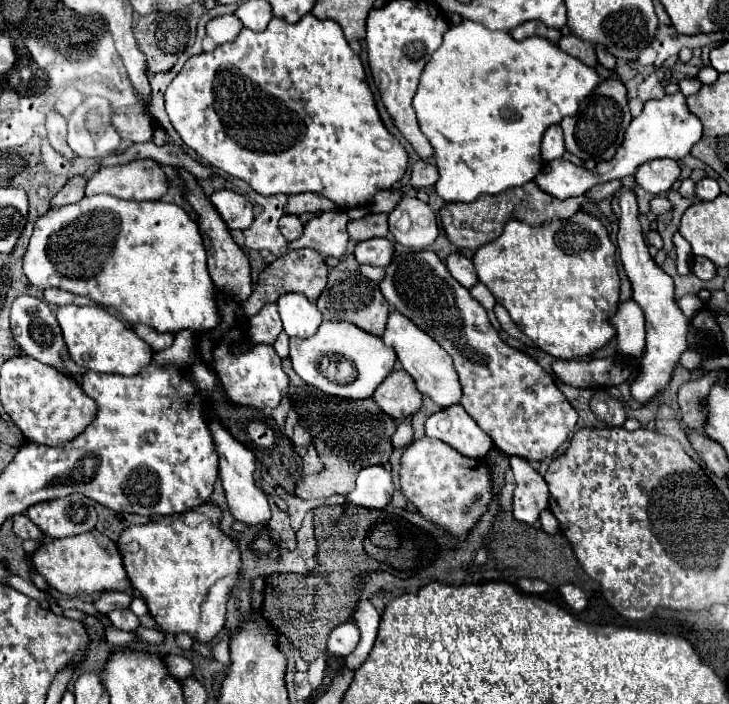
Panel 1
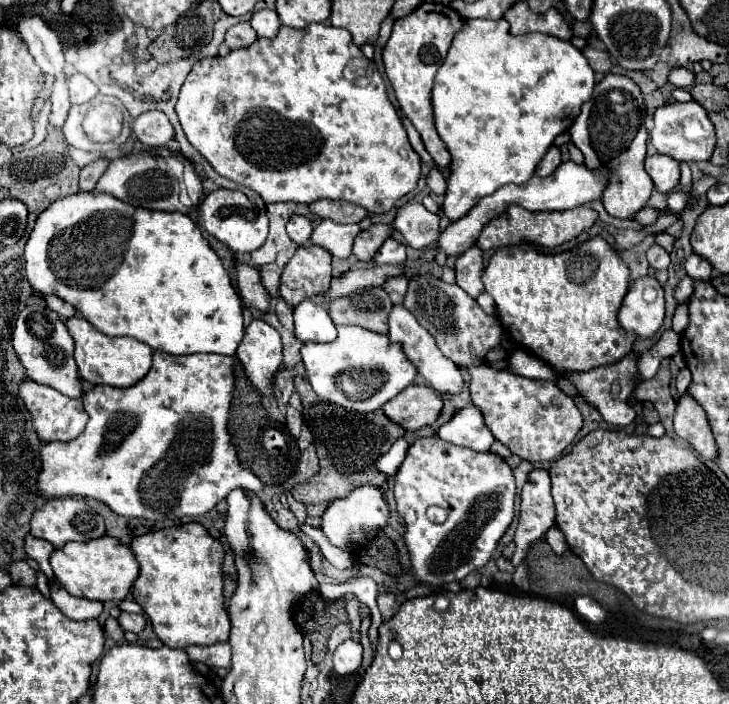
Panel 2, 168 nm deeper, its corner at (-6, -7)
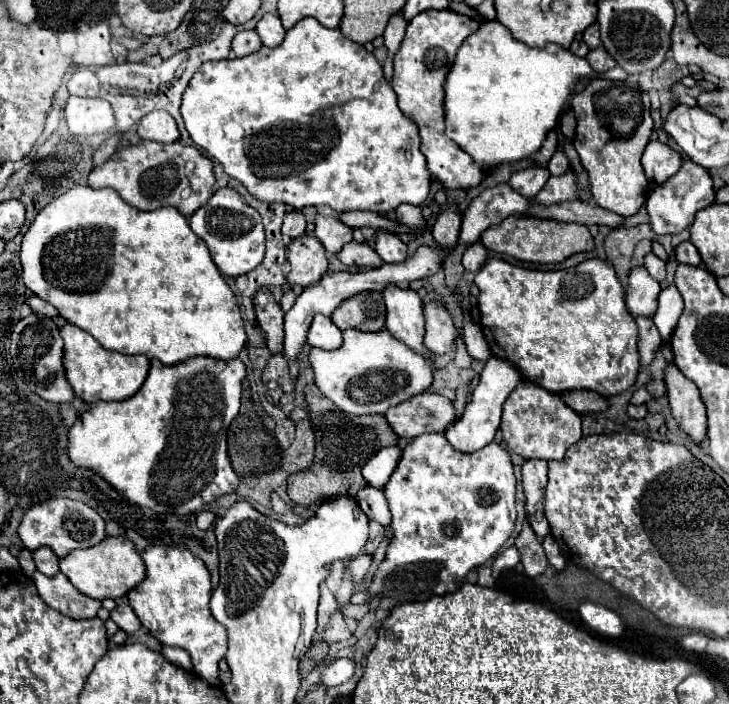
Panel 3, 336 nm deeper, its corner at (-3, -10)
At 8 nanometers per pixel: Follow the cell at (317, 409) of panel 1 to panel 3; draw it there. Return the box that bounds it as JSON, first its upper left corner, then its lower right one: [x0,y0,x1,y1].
[287,384,399,506]

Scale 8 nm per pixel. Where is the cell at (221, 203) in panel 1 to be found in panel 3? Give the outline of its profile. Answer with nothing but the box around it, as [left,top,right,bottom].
[189,188,265,276]

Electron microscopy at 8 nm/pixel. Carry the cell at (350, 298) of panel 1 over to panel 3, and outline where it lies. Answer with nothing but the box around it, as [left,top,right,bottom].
[333,292,385,332]

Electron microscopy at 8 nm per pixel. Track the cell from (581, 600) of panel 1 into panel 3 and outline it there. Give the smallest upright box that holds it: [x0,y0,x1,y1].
[579,602,623,638]

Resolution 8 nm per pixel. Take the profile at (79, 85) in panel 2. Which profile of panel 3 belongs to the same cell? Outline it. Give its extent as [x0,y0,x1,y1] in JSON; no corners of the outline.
[67,70,99,98]

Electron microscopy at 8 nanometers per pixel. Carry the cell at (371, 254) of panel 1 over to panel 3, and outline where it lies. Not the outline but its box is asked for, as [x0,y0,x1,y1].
[375,232,407,262]

